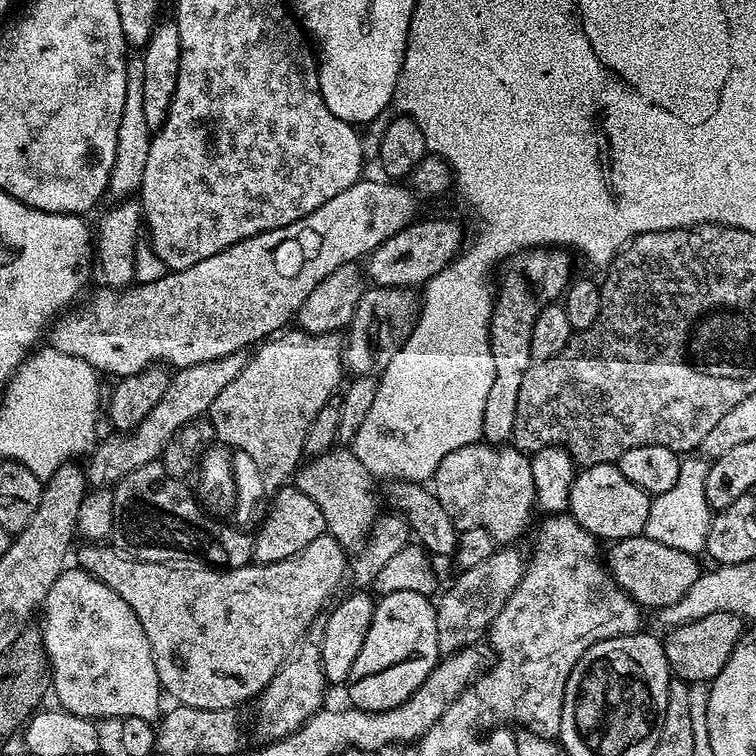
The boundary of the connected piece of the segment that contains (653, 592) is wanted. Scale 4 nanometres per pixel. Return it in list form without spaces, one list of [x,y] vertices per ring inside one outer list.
[[[643,534],[617,540],[606,552],[606,567],[616,585],[631,596],[641,609],[659,610],[678,602],[694,582],[698,582],[702,565],[691,552],[683,552],[674,546],[654,542],[654,538]]]

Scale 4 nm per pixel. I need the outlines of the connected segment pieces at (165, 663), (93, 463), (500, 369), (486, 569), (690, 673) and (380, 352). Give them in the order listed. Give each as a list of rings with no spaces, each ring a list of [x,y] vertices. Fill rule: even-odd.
[[[327,534],[314,538],[310,546],[302,546],[298,554],[282,562],[253,562],[227,570],[211,566],[188,568],[192,566],[177,566],[172,562],[155,564],[133,558],[123,551],[104,548],[108,546],[84,547],[88,548],[75,553],[75,563],[98,578],[98,582],[110,586],[110,590],[114,590],[114,594],[118,594],[118,598],[122,598],[122,602],[138,614],[138,622],[142,622],[142,630],[146,630],[146,638],[152,647],[161,689],[167,695],[169,692],[176,704],[219,712],[239,709],[239,704],[246,703],[251,696],[252,699],[259,697],[277,670],[307,637],[304,635],[308,627],[316,619],[321,619],[322,613],[329,607],[328,599],[339,590],[344,575],[347,577],[350,572],[346,549]]]
[[[235,352],[226,358],[218,358],[214,362],[204,362],[198,366],[179,369],[170,379],[166,392],[150,414],[146,416],[132,433],[111,434],[112,436],[97,443],[89,455],[85,465],[85,476],[93,489],[111,487],[121,477],[132,473],[139,466],[155,463],[161,459],[166,446],[173,440],[177,430],[190,420],[201,419],[211,408],[214,398],[242,374],[246,356],[244,352]]]
[[[541,246],[517,252],[503,261],[498,272],[498,287],[494,292],[492,321],[488,327],[490,352],[494,354],[494,383],[490,385],[490,395],[486,397],[486,411],[482,413],[482,437],[487,443],[504,446],[514,434],[514,414],[518,410],[518,390],[522,387],[522,378],[534,361],[530,354],[530,334],[534,334],[534,322],[546,305],[559,301],[573,279],[572,260],[569,253],[559,246]]]
[[[500,546],[494,554],[490,554],[490,558],[478,562],[478,566],[470,566],[455,573],[456,581],[444,593],[441,591],[440,600],[435,601],[441,657],[453,656],[461,648],[479,645],[487,637],[488,627],[502,606],[506,606],[510,594],[524,577],[525,567],[525,553],[523,556],[516,546]]]
[[[719,612],[706,614],[706,618],[698,618],[694,622],[679,624],[663,637],[664,653],[673,677],[687,680],[689,685],[711,682],[726,666],[734,646],[738,646],[741,636],[746,631],[744,617],[735,612]]]
[[[365,287],[343,341],[345,369],[353,377],[379,377],[386,370],[390,358],[394,358],[394,354],[404,348],[406,341],[411,340],[420,305],[417,293],[411,288]]]

